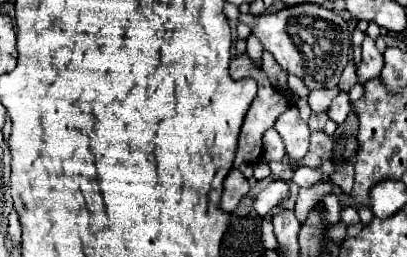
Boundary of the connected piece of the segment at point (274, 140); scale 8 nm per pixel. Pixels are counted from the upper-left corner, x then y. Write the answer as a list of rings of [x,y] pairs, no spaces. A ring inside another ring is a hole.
[[[268,129],[264,133],[264,153],[262,157],[266,161],[282,161],[284,159],[284,143],[282,143],[282,137],[278,135],[276,129]]]

